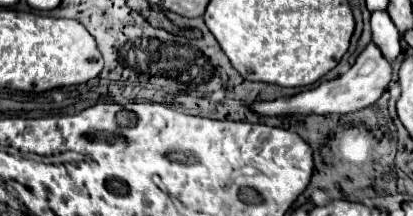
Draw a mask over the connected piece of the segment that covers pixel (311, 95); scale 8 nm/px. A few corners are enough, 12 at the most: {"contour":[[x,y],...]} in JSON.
{"contour":[[371,41],[347,73],[265,103],[259,115],[355,113],[391,81]]}

